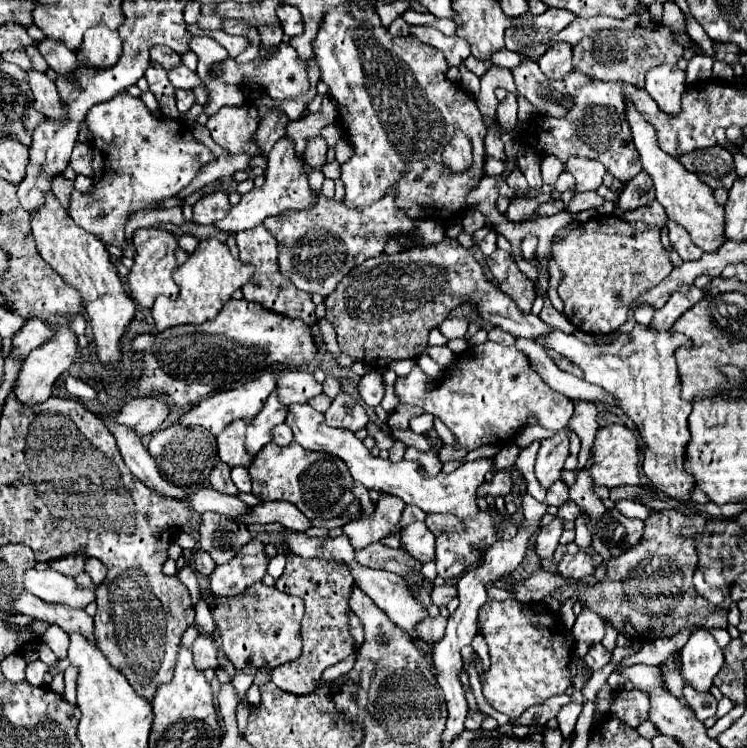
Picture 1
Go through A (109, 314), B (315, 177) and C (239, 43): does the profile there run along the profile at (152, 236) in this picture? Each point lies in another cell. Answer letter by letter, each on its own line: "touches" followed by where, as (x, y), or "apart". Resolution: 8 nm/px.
A: touches (131, 297)
B: apart
C: apart

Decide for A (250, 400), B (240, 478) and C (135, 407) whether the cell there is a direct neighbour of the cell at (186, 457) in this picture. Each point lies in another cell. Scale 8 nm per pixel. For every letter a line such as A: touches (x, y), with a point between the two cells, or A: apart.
A: touches (197, 425)
B: apart
C: touches (157, 430)

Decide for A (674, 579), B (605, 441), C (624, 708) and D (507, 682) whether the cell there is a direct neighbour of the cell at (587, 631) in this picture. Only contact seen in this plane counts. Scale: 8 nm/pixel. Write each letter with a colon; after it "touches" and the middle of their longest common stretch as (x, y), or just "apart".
A: touches (594, 612)
B: apart
C: apart
D: touches (572, 636)

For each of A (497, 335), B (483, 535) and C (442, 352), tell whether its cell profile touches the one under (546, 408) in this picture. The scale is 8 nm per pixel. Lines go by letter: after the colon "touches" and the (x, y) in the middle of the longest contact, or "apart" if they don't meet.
A: touches (500, 342)
B: apart
C: touches (451, 362)

